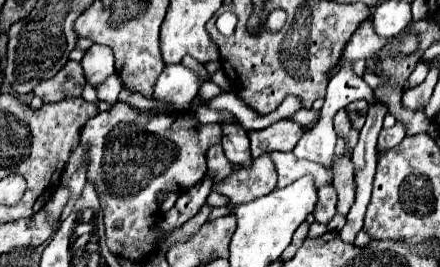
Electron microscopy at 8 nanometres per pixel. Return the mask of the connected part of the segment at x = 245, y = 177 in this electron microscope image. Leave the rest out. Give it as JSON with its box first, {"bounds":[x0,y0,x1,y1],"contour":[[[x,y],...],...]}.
{"bounds":[216,153,276,205],"contour":[[[270,153],[260,155],[250,169],[234,171],[224,183],[216,187],[216,191],[230,197],[234,205],[262,197],[272,189],[276,189],[276,167]]]}

